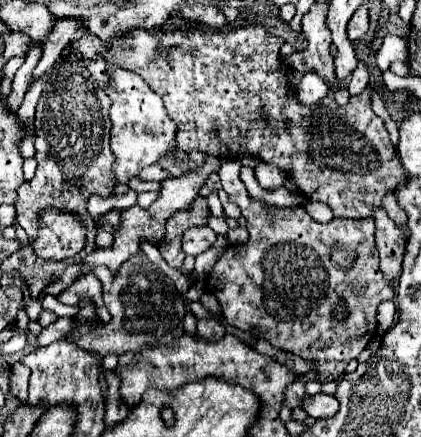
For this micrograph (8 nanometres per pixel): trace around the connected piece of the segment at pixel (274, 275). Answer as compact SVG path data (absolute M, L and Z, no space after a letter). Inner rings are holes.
M224 161L218 177L220 183L228 183L224 189L232 197L232 201L240 207L242 217L246 219L248 231L250 231L250 241L244 245L230 245L222 259L216 263L212 273L208 275L208 285L212 293L216 295L220 309L226 317L226 321L240 329L248 331L260 339L270 341L274 347L290 351L306 361L314 363L316 379L320 383L324 381L338 381L348 365L348 361L356 359L368 345L368 341L376 333L376 315L378 315L378 305L382 301L394 299L394 281L388 281L380 267L378 267L378 249L374 243L374 219L332 219L338 223L326 223L320 225L306 213L304 207L292 205L292 207L272 207L264 205L258 201L252 201L248 197L248 191L244 191L244 185L240 181L240 169L242 163L236 161ZM334 245L346 245L346 247L356 247L356 261L352 269L344 271L338 269L338 265L332 263L330 253ZM344 299L350 305L350 315L346 321L336 321L332 315L332 305Z

